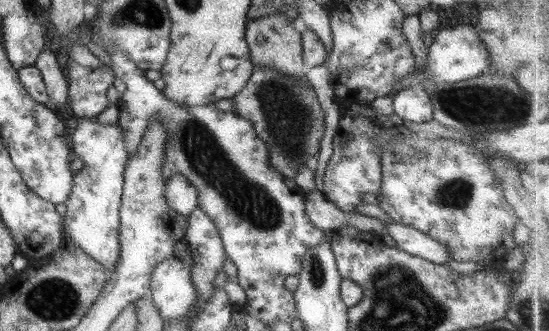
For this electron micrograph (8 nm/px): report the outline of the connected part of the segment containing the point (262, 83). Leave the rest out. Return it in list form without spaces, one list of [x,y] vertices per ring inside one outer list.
[[[253,66],[248,84],[232,96],[234,113],[250,121],[256,135],[266,144],[270,165],[289,180],[294,180],[301,164],[315,168],[325,130],[325,114],[308,80],[284,76],[268,66]]]

